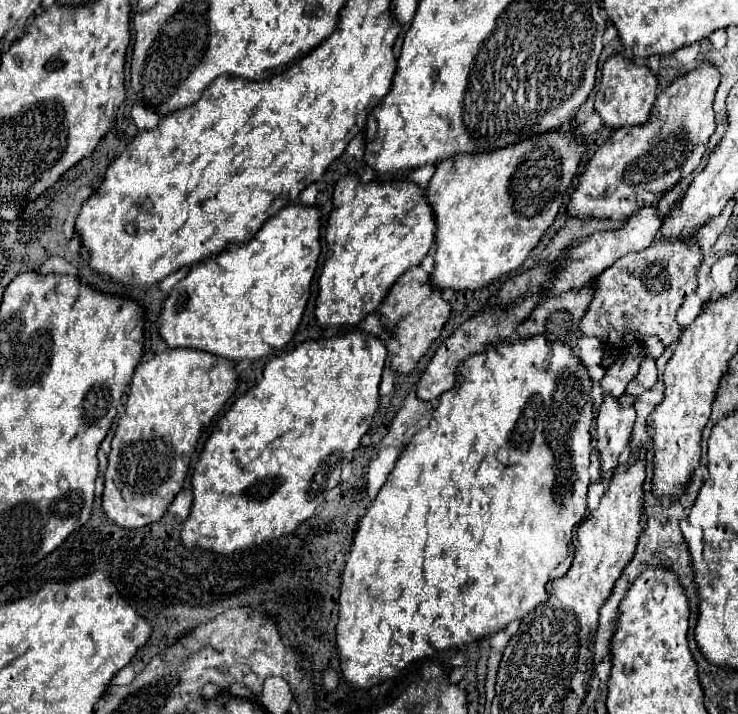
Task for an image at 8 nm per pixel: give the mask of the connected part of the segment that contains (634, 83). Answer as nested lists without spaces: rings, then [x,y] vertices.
[[[616,54],[604,62],[600,90],[594,100],[596,112],[600,114],[602,122],[614,130],[636,124],[642,126],[650,120],[650,108],[656,100],[656,86],[658,86],[656,74],[648,66],[636,66],[630,60]]]

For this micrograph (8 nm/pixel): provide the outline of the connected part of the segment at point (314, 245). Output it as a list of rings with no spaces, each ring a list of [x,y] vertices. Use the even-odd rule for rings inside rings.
[[[292,204],[282,208],[278,216],[266,220],[258,236],[246,248],[230,248],[222,256],[210,258],[206,264],[196,264],[186,278],[182,278],[166,298],[160,314],[158,332],[168,348],[194,348],[230,362],[256,362],[268,354],[278,354],[296,334],[302,312],[310,298],[310,282],[316,272],[320,256],[320,212],[318,208],[304,208]]]

